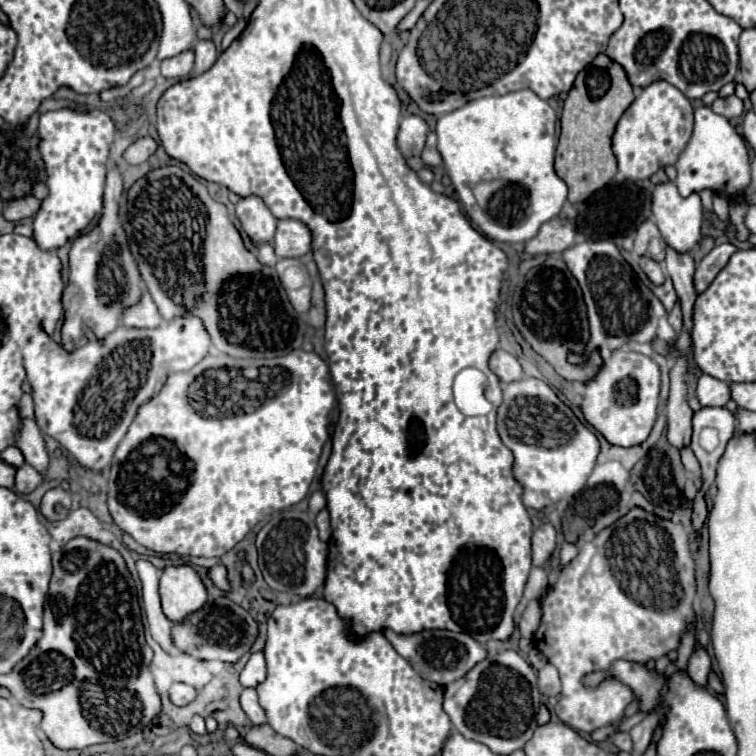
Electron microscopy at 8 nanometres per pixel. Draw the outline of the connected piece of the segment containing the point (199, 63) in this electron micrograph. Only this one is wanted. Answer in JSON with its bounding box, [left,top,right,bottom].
[194,39,218,73]

